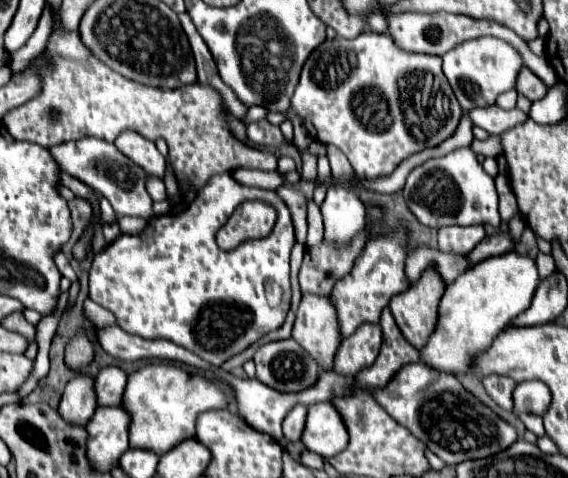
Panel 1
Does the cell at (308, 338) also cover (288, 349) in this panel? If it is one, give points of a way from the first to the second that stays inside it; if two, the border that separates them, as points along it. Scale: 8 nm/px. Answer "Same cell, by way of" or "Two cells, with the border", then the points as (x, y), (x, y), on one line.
Two cells, with the border (291, 338), (295, 339), (307, 352), (310, 352), (310, 355), (313, 355), (313, 358), (318, 362), (318, 365), (321, 367), (322, 371)

